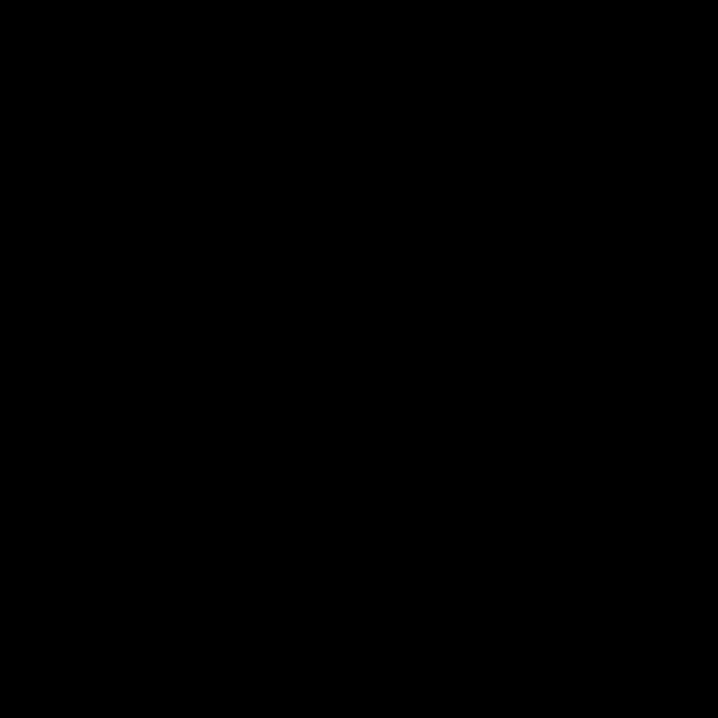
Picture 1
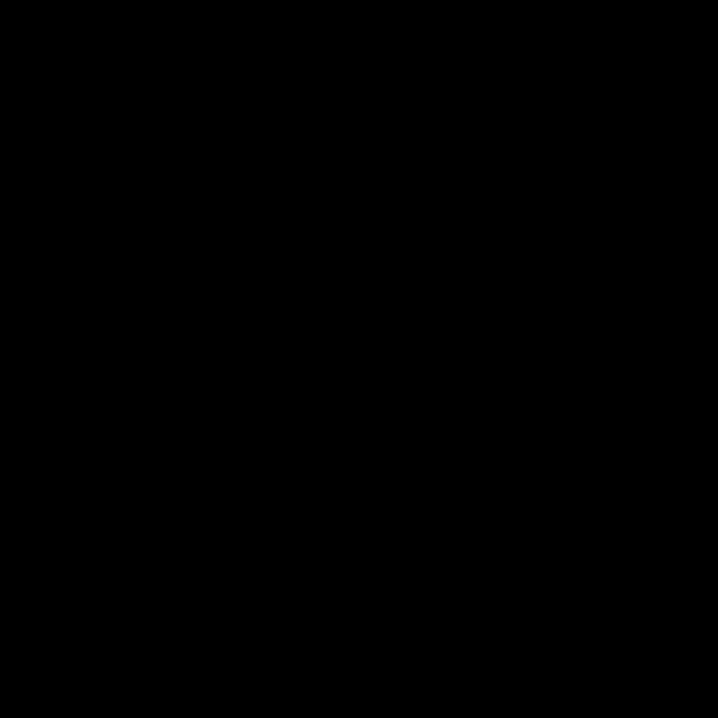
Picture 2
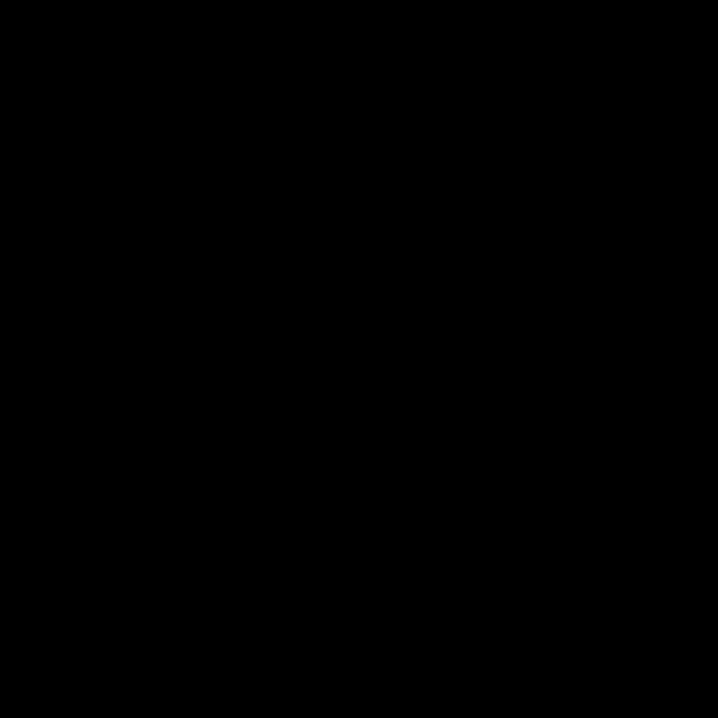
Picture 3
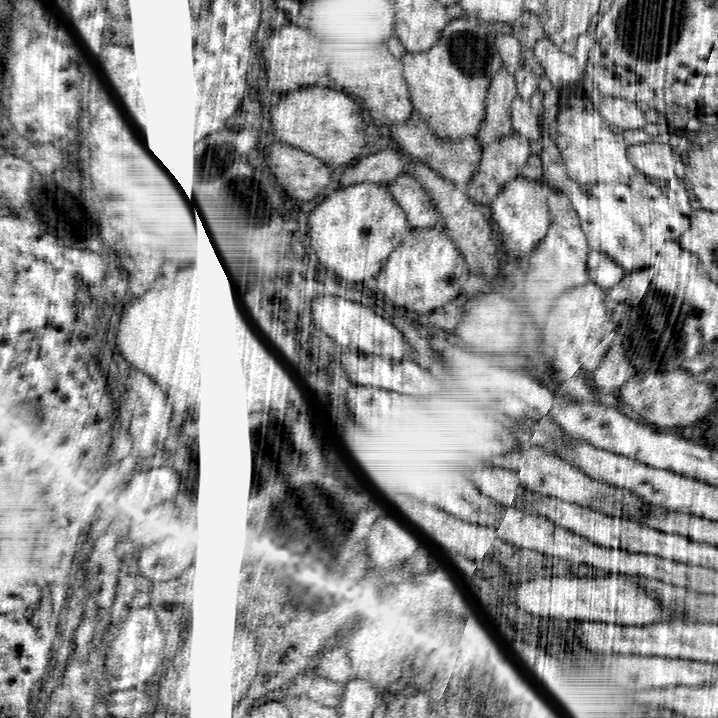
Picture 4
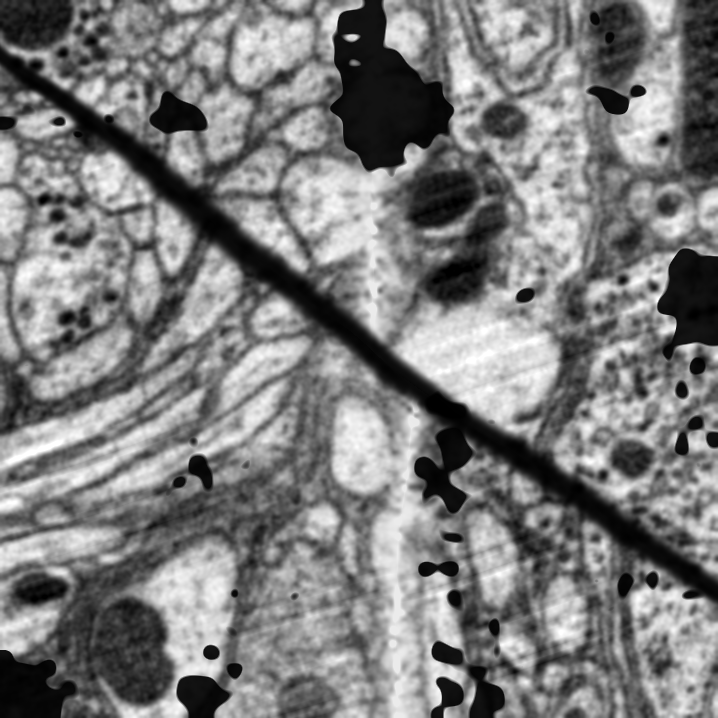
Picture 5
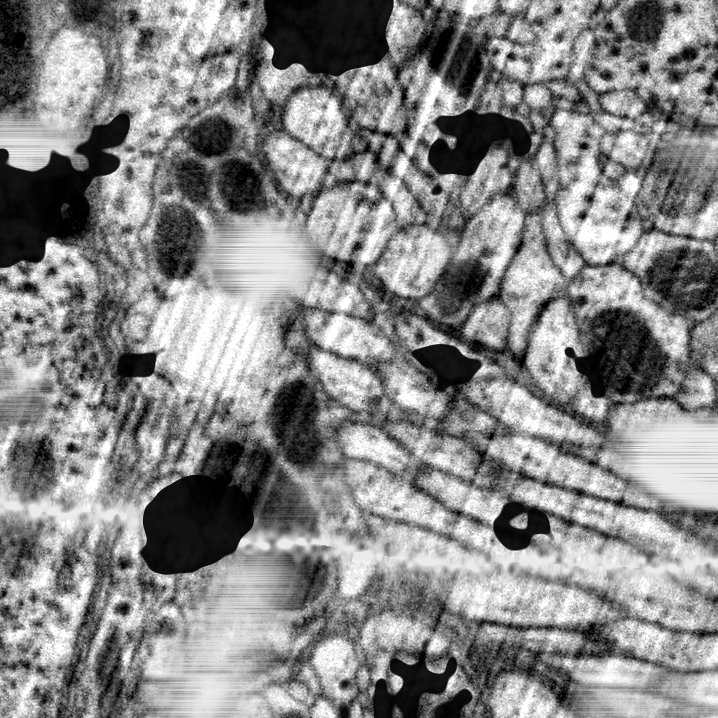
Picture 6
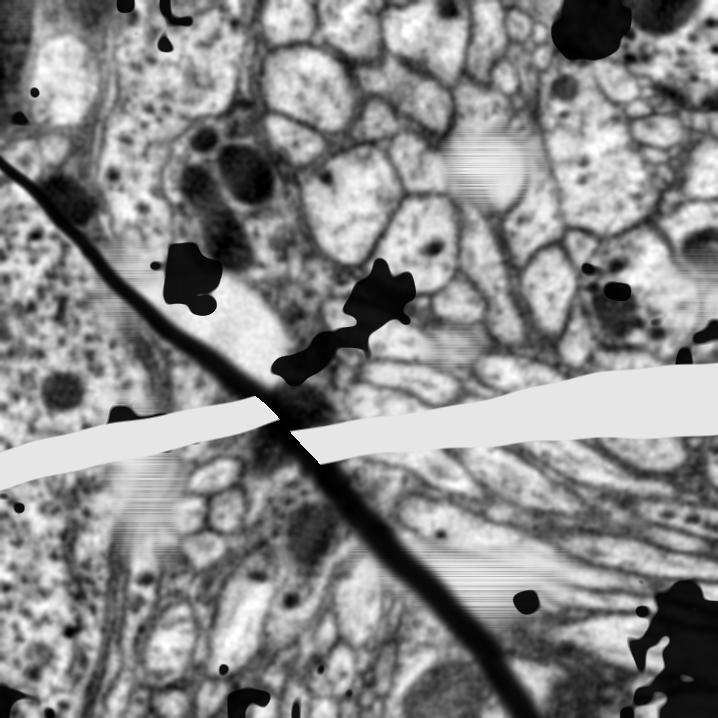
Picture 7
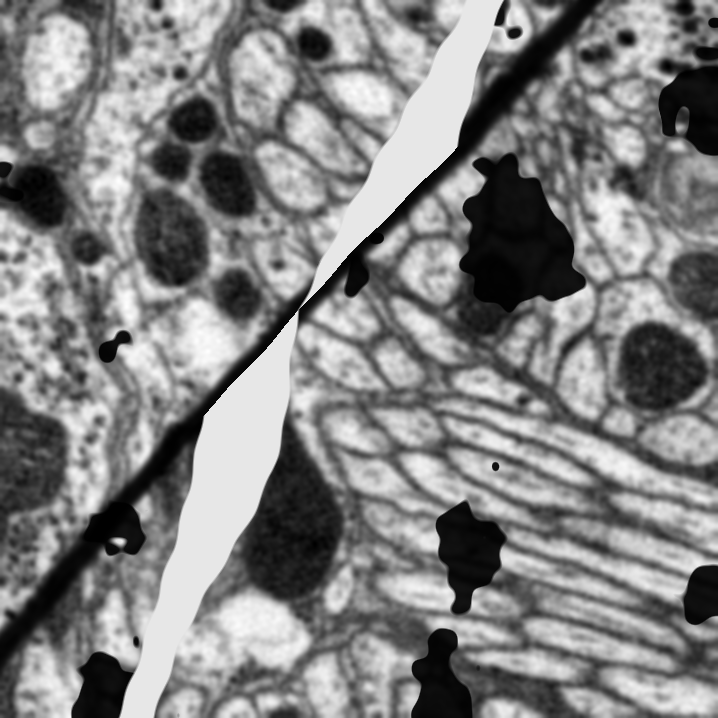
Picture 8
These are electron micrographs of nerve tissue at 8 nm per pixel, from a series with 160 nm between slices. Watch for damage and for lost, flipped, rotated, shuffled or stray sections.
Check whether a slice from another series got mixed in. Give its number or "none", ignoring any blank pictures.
none

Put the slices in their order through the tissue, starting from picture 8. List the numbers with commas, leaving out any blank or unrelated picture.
8, 6, 4, 7, 5

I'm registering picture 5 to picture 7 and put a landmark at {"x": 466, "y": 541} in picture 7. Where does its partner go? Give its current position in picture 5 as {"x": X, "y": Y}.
{"x": 243, "y": 479}

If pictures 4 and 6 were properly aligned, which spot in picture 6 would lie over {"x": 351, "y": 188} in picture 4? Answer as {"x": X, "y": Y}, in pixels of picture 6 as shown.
{"x": 346, "y": 171}

